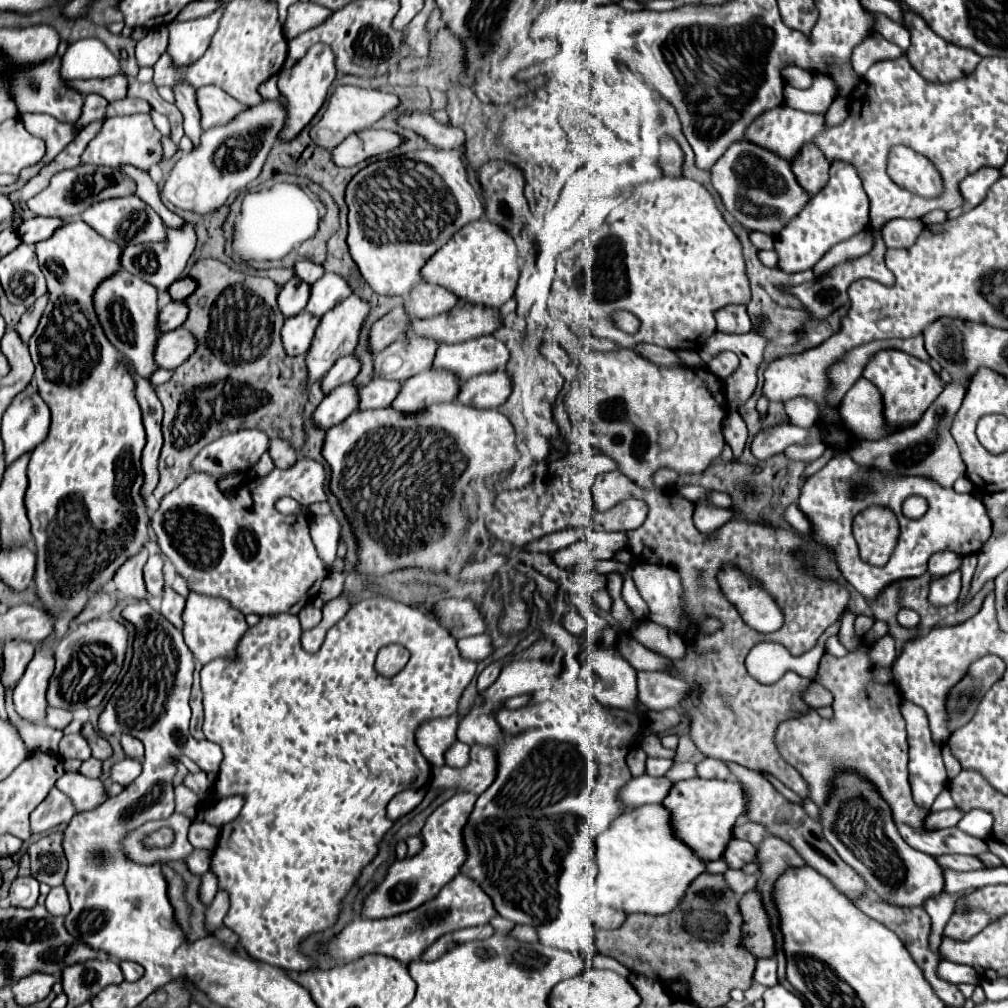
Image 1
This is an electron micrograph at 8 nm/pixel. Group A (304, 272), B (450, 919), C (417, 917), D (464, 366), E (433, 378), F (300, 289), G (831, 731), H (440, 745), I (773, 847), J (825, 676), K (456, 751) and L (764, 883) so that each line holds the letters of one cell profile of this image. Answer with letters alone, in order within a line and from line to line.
A
B C
D
E
F
G J
H
I L
K

